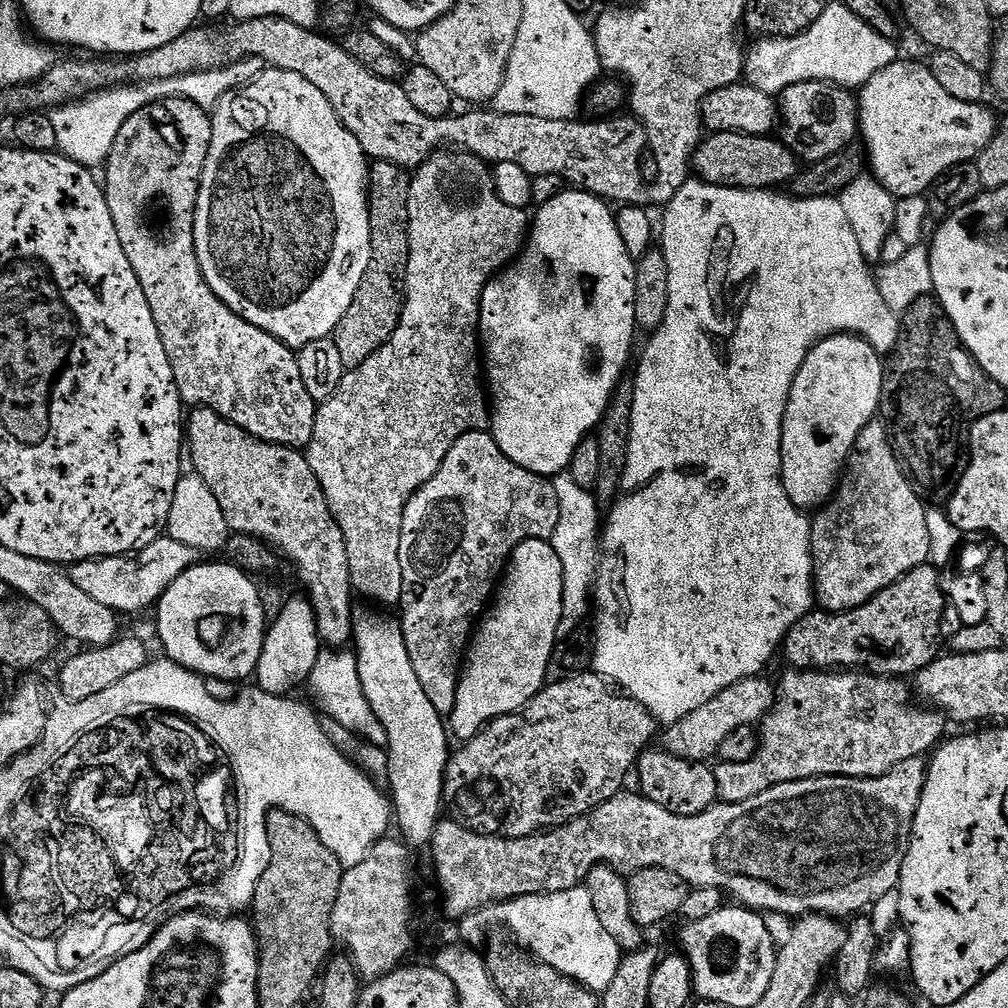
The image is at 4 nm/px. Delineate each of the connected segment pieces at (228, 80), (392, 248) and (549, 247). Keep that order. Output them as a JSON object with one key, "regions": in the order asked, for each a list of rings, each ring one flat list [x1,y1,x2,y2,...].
{"regions":[[[257,59,237,62,212,71,192,72,178,78,160,79,154,82,115,85,100,92,89,93,69,104,55,107,50,113,54,124,57,149,61,155,78,162,84,168,96,170,107,163,118,131,122,130,126,118,158,100,185,99,194,101,203,108,211,108,224,94,229,95,256,79,263,71,263,63]],[[377,160,369,169,371,234,369,249,374,254,372,266,357,281,351,306,341,316,334,333,345,369,357,368,372,357,394,334,402,313,404,296,401,288,403,270,409,260,409,194,411,173,396,164]],[[565,190,558,193,550,202,539,205,536,218,531,221,530,235,511,266,493,275,484,287,480,298,479,339,482,341,482,360,486,365,486,384,490,389,490,431,492,439,510,462,522,466,527,472,545,478,556,478,576,456,580,443,587,438,588,432,595,433,604,411,612,403,612,393,625,375,628,355,632,352,632,339,638,336,634,318,634,282,636,281,636,260,627,252,616,225,613,209,597,196,579,190]]]}

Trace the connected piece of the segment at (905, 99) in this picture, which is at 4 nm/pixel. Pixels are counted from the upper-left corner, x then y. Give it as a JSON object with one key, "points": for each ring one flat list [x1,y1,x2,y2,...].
{"points":[[893,59,883,65,866,81,858,92,858,120,862,125,862,136,868,139,867,151,875,175,882,181,884,189,892,196,924,196,944,173,960,164,975,161,992,140,998,127,998,120,983,103,958,102,934,78,927,63,915,64,912,60]]}

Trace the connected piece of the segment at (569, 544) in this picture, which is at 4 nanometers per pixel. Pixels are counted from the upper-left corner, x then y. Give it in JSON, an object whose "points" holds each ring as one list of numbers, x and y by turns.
{"points":[[564,478,559,479,556,485,560,497,560,516,550,543,554,546,556,557,563,566,564,615,560,622,561,625,568,626,574,618,574,612,580,612,588,606,590,578,597,574,600,558,597,544,600,518,592,504,593,497,585,489,573,485]]}

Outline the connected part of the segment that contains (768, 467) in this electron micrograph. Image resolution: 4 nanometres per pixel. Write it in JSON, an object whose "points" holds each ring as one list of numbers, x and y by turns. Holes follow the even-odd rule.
{"points":[[699,178,685,179,678,188,667,201,664,229,658,232,658,244,660,242,670,270,670,304,662,327,651,333,649,340,652,341,645,346,634,375,636,389,632,399,628,461,620,480,618,499,611,505,613,512,604,528,604,557,596,576,596,632,592,649,592,668,596,675,619,686,665,725,686,718,686,714,698,710,698,706,706,706,706,702,726,690,726,686,748,676,761,675,772,655,775,652,777,655,788,632,813,611,812,525,809,517,790,502,780,480,780,431,784,425,784,411,794,378,812,349,813,341,851,334,864,337,875,352,889,354,900,343,902,331,901,317,882,302,873,269,868,269,870,262,856,244,856,234,839,199,823,196,802,200,791,194,779,196,781,193,776,190,723,188],[808,335,812,335,813,341,804,340]]}

